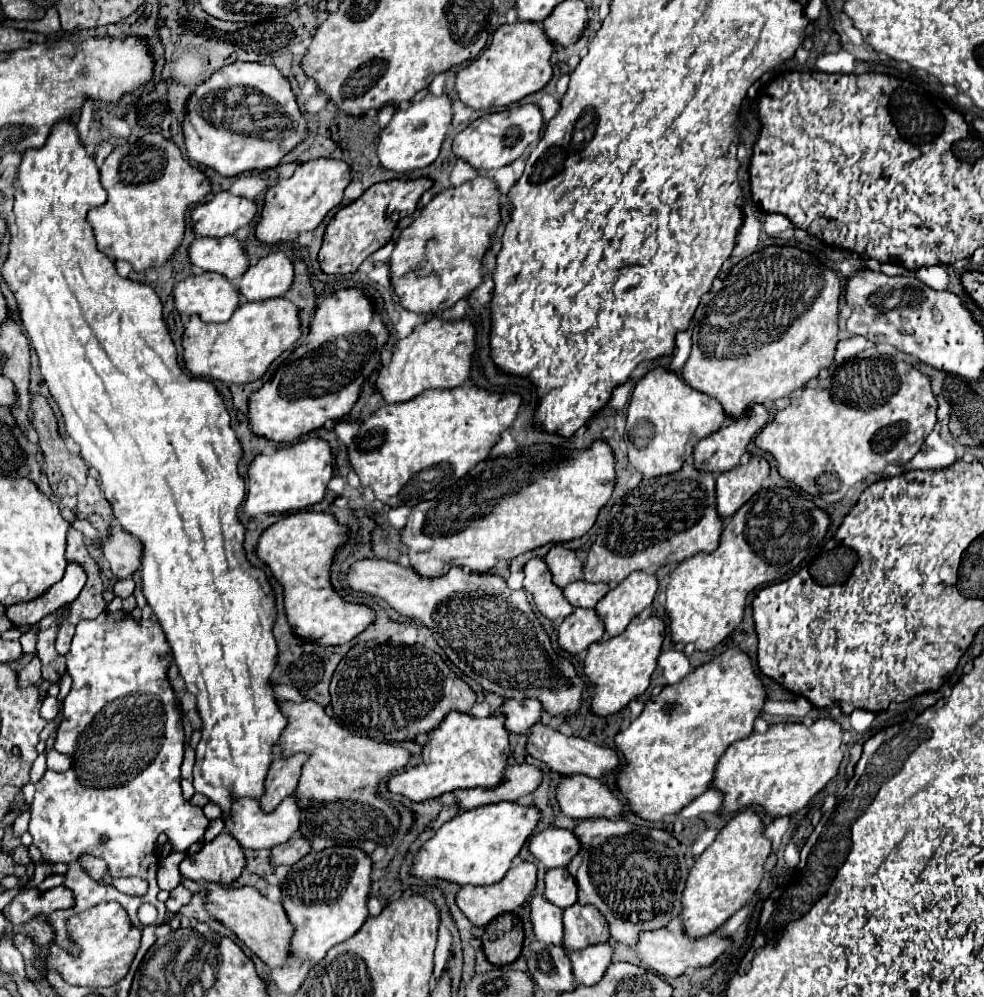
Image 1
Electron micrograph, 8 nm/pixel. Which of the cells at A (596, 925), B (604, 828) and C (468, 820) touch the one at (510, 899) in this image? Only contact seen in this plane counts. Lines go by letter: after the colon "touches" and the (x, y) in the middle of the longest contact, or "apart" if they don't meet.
A: apart
B: apart
C: touches (486, 884)

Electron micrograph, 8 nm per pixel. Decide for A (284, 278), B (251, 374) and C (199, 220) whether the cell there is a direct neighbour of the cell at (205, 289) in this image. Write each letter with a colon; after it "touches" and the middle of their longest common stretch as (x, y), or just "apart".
A: touches (239, 292)
B: touches (216, 322)
C: apart

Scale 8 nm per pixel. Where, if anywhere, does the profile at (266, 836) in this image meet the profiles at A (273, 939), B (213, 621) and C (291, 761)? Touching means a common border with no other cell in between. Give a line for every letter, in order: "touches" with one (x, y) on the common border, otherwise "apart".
A: apart
B: touches (237, 799)
C: touches (276, 806)

